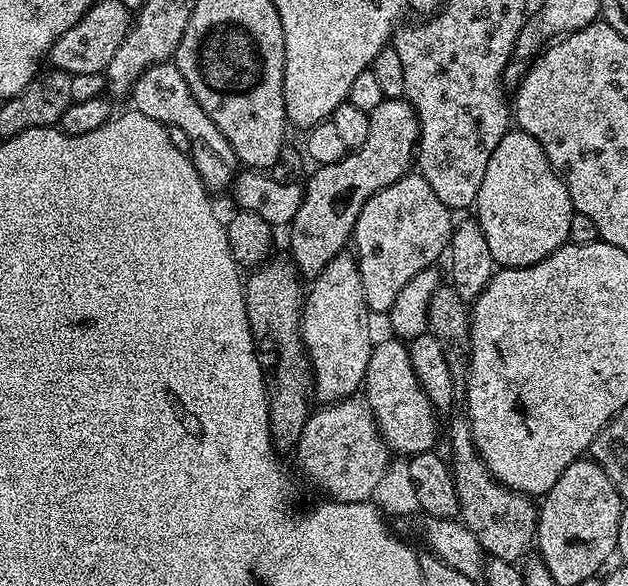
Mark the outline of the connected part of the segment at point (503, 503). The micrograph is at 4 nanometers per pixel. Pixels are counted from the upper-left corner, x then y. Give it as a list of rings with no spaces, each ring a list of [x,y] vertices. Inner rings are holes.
[[[458,414],[450,424],[448,463],[450,473],[454,475],[458,516],[468,526],[468,530],[476,534],[476,542],[480,542],[482,551],[495,560],[521,561],[529,548],[531,551],[536,540],[538,508],[531,497],[513,492],[490,473],[474,445],[470,422],[462,414]]]

